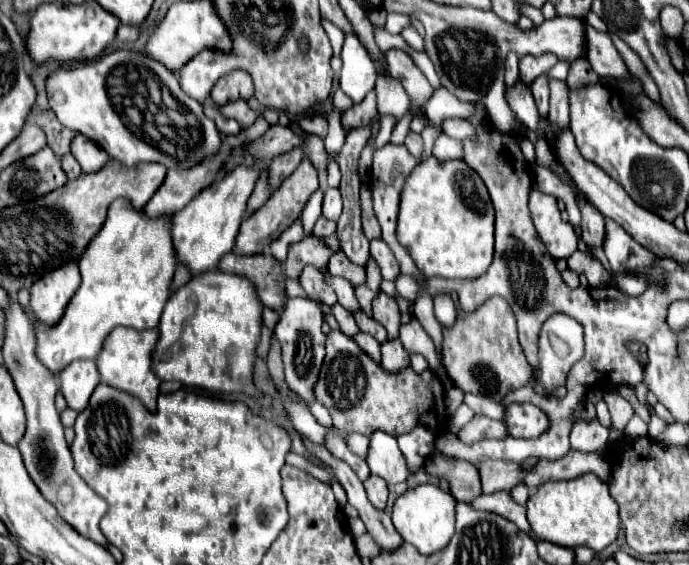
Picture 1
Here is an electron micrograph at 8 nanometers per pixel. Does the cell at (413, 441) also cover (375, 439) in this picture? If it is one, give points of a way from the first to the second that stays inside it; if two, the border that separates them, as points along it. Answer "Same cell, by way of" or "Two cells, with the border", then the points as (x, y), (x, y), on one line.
Two cells, with the border (397, 437), (397, 443), (399, 444), (400, 450), (404, 453), (404, 456), (406, 457), (408, 466), (411, 468), (412, 473)

